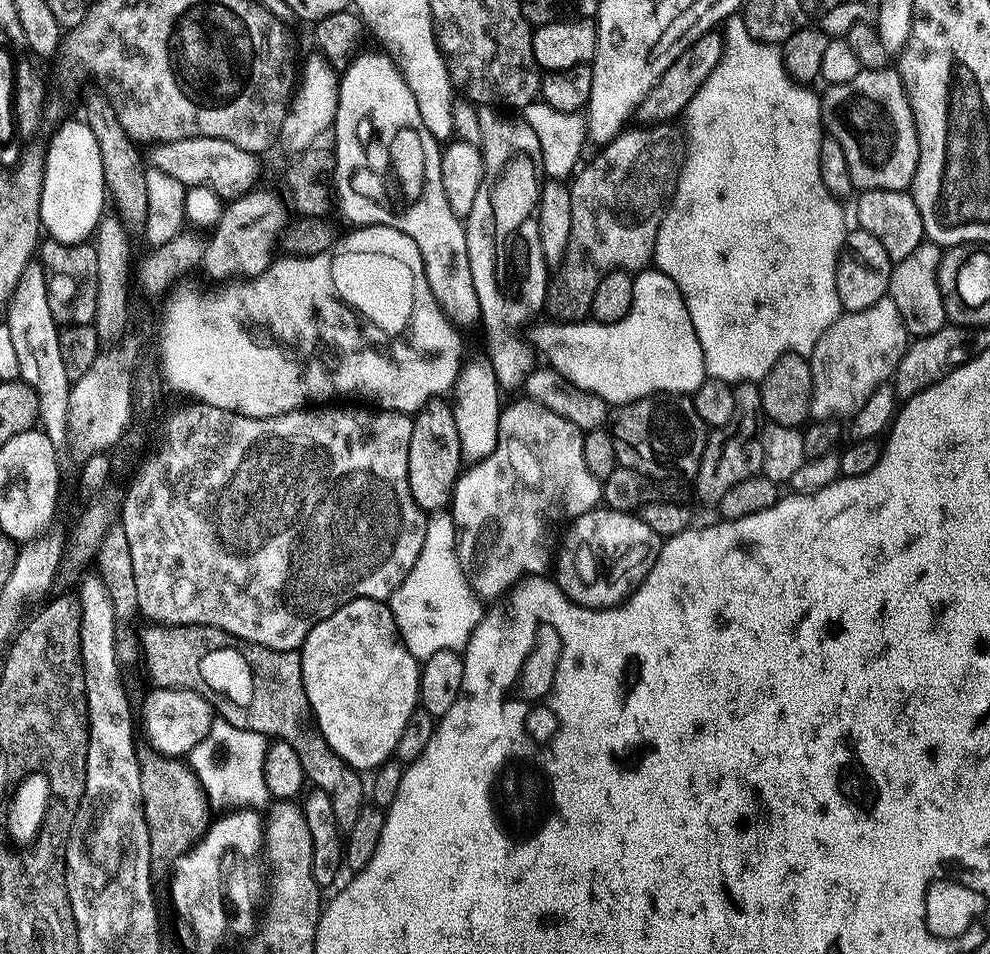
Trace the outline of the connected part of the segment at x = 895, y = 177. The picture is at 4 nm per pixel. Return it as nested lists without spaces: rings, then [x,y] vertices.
[[[892,66],[882,70],[866,68],[858,78],[827,85],[823,90],[820,96],[822,128],[842,146],[853,189],[881,188],[899,192],[911,189],[920,147],[912,107],[899,71]]]

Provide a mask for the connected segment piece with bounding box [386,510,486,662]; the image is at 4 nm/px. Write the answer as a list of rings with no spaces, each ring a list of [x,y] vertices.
[[[451,511],[431,513],[426,526],[426,542],[422,542],[422,554],[418,554],[418,562],[414,562],[398,590],[394,590],[394,594],[386,601],[394,614],[396,628],[400,631],[400,641],[406,646],[406,650],[410,650],[412,657],[421,662],[430,658],[430,654],[438,654],[438,650],[463,650],[486,611],[485,605],[480,605],[483,604],[481,597],[476,595],[468,581],[460,555],[456,553],[457,539],[456,523],[452,520]]]

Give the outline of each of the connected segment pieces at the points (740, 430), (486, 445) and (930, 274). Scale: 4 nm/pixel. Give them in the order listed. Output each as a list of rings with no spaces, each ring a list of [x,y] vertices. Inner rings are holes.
[[[741,382],[735,385],[736,409],[734,418],[726,426],[715,429],[708,437],[708,444],[698,466],[694,481],[696,496],[704,504],[719,506],[726,490],[746,482],[746,478],[761,475],[764,467],[764,447],[762,446],[762,409],[760,407],[760,390],[755,383]]]
[[[480,358],[480,360],[465,359],[461,363],[460,373],[456,375],[454,385],[455,396],[456,400],[454,399],[452,404],[452,413],[454,414],[454,422],[458,426],[460,458],[461,461],[473,466],[480,460],[485,460],[498,442],[502,390],[496,384],[494,378],[494,366],[487,358]]]
[[[925,242],[918,246],[918,250],[914,250],[914,254],[906,254],[906,258],[893,263],[887,299],[892,300],[894,306],[898,306],[902,314],[902,322],[908,328],[909,337],[929,336],[940,332],[946,326],[948,315],[940,293],[941,255],[941,245]]]

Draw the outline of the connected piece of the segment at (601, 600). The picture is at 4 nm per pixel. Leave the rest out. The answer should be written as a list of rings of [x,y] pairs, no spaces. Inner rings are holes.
[[[607,506],[591,508],[586,514],[582,514],[576,520],[571,521],[571,523],[567,525],[566,531],[568,531],[568,533],[565,534],[564,540],[562,536],[558,544],[558,551],[554,556],[554,579],[556,585],[559,586],[575,604],[581,604],[584,608],[614,608],[623,604],[624,601],[635,592],[637,586],[644,581],[646,574],[650,574],[650,570],[654,566],[654,562],[660,553],[660,545],[662,543],[662,538],[657,532],[650,530],[650,526],[646,526],[646,522],[642,522],[639,515],[630,512],[616,512]]]

